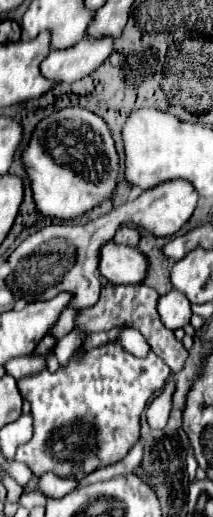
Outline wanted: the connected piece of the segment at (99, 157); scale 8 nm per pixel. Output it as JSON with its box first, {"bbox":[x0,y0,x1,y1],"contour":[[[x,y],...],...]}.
{"bbox":[22,108,120,220],"contour":[[[64,108],[42,120],[22,154],[32,180],[34,202],[44,216],[72,220],[110,200],[118,184],[120,156],[104,118],[84,108]]]}

